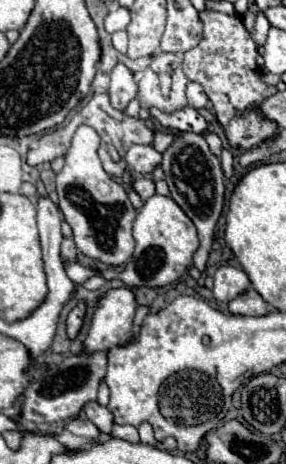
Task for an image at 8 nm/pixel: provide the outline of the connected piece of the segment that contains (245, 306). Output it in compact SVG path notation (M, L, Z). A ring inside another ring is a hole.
M248 288L244 294L236 296L232 302L228 302L228 310L232 314L262 316L268 312L268 304L262 300L262 296L254 288Z

